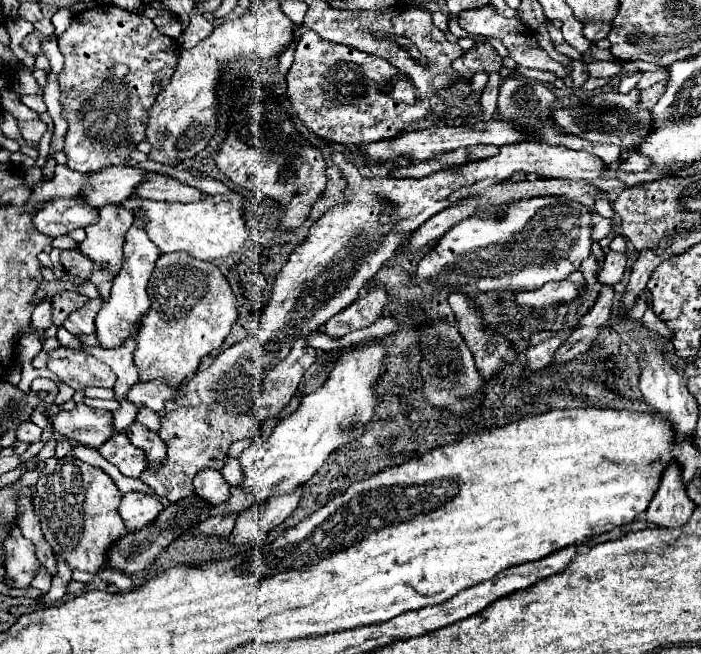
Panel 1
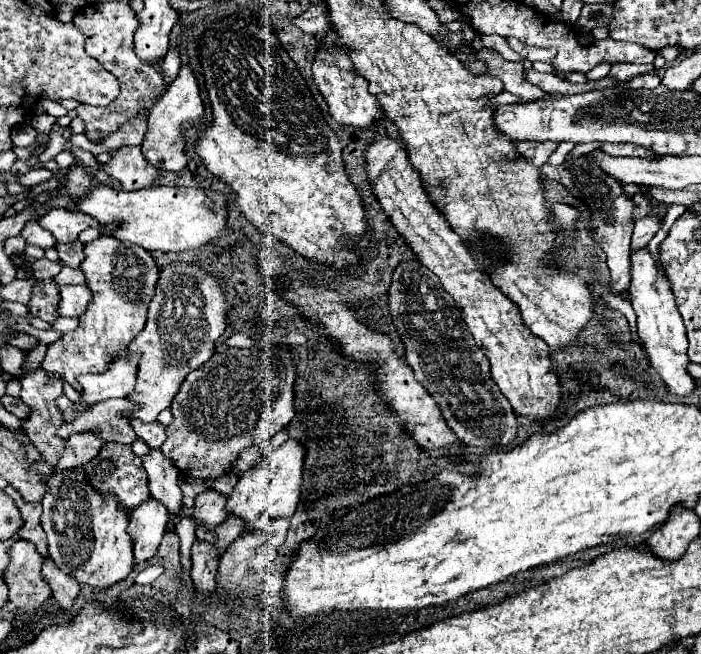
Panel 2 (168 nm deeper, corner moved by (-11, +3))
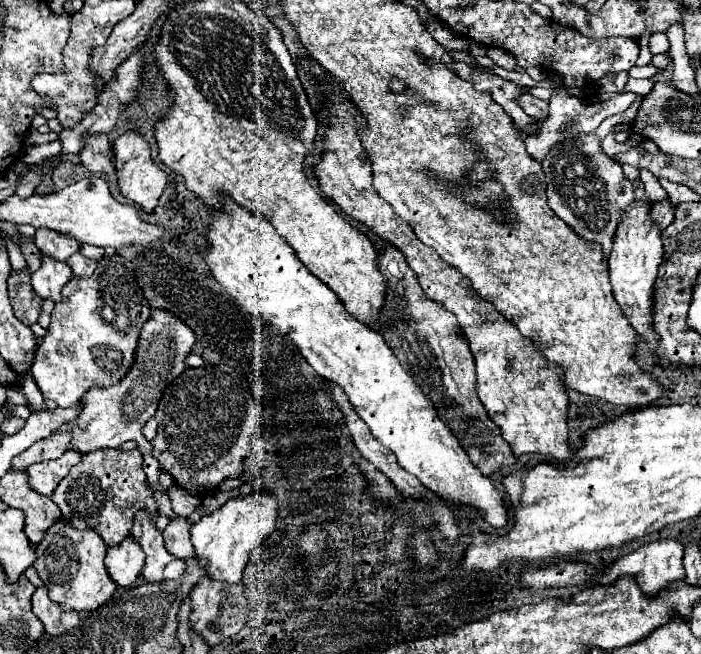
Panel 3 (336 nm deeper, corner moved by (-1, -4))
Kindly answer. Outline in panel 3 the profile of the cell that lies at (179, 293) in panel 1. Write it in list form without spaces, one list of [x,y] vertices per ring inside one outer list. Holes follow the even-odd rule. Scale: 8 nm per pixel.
[[[155,308],[151,310],[151,318],[143,324],[139,332],[139,342],[135,350],[135,358],[127,374],[121,378],[119,384],[107,386],[107,388],[89,388],[83,402],[83,412],[77,416],[77,420],[61,426],[61,430],[71,432],[71,448],[79,450],[81,454],[99,450],[99,448],[117,448],[119,444],[133,440],[143,455],[143,470],[147,480],[158,491],[168,494],[159,483],[159,463],[151,455],[152,445],[143,436],[143,426],[149,418],[155,416],[157,404],[163,396],[163,390],[177,378],[187,366],[187,356],[191,354],[193,346],[197,342],[197,336],[193,330],[179,318],[173,316],[173,312]]]

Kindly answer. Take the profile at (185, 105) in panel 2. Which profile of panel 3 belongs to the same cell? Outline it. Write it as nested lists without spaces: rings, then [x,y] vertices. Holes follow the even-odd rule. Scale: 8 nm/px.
[[[135,128],[135,130],[129,130],[115,140],[113,152],[115,152],[115,164],[117,164],[121,194],[127,196],[129,200],[133,200],[135,204],[139,204],[141,210],[151,212],[157,206],[157,200],[159,200],[159,196],[167,184],[167,174],[161,168],[157,168],[157,164],[153,164],[151,144],[139,132],[139,128]]]

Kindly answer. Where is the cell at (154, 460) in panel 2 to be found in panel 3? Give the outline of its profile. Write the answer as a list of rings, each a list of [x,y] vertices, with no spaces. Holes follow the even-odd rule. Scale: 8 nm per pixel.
[[[141,508],[135,514],[133,528],[131,528],[131,534],[141,544],[143,552],[147,556],[143,576],[149,582],[161,582],[163,580],[163,568],[173,560],[173,556],[165,548],[163,532],[157,530],[155,522],[157,522],[157,516],[151,510]]]

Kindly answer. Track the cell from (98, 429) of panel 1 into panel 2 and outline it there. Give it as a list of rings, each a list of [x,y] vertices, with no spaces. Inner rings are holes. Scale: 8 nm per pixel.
[[[93,433],[71,435],[67,449],[63,451],[63,455],[57,461],[57,469],[67,471],[67,469],[81,467],[83,463],[87,463],[89,459],[93,459],[99,453],[101,445],[103,445],[103,441]]]

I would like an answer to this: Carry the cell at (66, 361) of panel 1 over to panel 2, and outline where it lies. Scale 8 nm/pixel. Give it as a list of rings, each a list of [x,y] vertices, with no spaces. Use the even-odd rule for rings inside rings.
[[[101,233],[99,239],[85,245],[85,261],[81,263],[81,271],[85,273],[87,287],[93,293],[93,297],[87,305],[87,311],[79,317],[79,327],[75,331],[63,333],[55,343],[49,345],[45,359],[41,363],[41,367],[47,373],[61,375],[61,379],[67,381],[77,391],[81,389],[81,385],[77,383],[77,375],[81,375],[81,373],[103,373],[103,371],[107,371],[111,361],[117,361],[121,355],[125,355],[129,343],[139,335],[139,331],[145,325],[147,307],[153,299],[157,277],[159,277],[157,275],[159,269],[145,249],[139,249],[137,245],[125,245],[123,241],[113,239],[111,235],[105,235],[105,233]]]

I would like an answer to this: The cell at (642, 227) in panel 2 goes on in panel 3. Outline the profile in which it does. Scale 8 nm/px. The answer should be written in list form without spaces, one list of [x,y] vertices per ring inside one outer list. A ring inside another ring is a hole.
[[[663,200],[663,202],[657,202],[651,206],[651,212],[649,212],[651,220],[655,222],[655,226],[659,230],[665,230],[671,222],[673,222],[673,204],[669,200]]]

